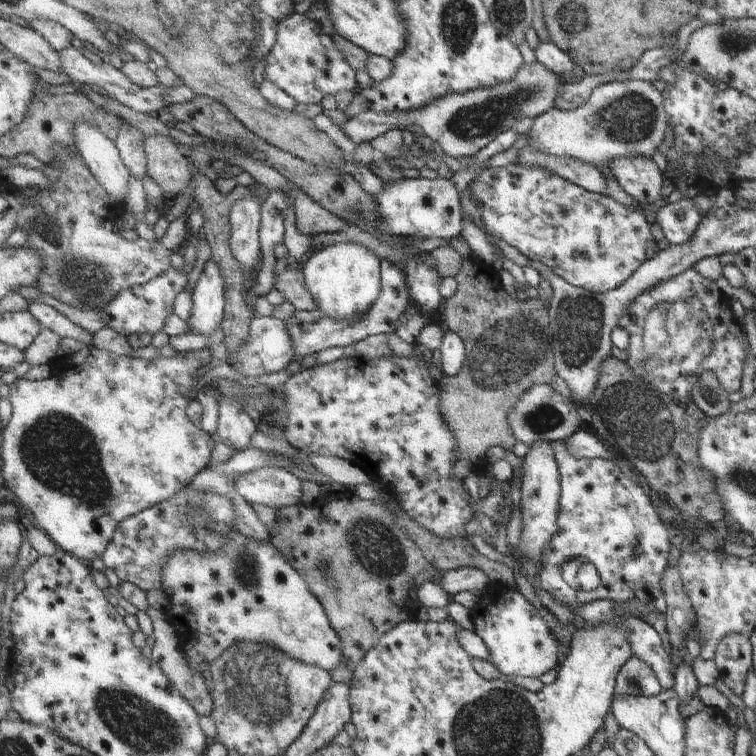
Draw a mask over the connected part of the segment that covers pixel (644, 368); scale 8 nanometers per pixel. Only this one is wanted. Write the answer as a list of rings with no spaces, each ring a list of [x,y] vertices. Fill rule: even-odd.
[[[691,266],[669,280],[657,282],[651,290],[641,292],[619,316],[619,326],[611,330],[609,339],[618,349],[625,349],[625,364],[635,376],[675,402],[685,404],[690,399],[690,388],[696,381],[695,376],[702,370],[713,371],[721,388],[725,392],[735,393],[739,391],[743,376],[745,352],[750,350],[742,326],[735,323],[729,314],[729,299],[715,285],[715,281],[697,274]]]

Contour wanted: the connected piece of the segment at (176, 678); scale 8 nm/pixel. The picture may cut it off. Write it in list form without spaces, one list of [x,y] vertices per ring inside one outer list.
[[[149,606],[149,612],[147,614],[154,622],[154,645],[152,648],[152,655],[150,658],[153,662],[157,662],[159,666],[163,668],[163,672],[167,674],[167,678],[170,678],[171,682],[179,688],[179,692],[191,702],[191,706],[194,706],[195,710],[201,716],[212,716],[214,709],[214,702],[207,690],[207,684],[205,684],[205,676],[203,672],[197,672],[191,668],[187,656],[183,654],[181,650],[181,639],[178,632],[173,628],[173,625],[169,622],[168,615],[165,610],[157,610],[152,606]]]

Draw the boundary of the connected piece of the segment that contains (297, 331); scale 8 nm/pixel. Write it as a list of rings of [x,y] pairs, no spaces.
[[[382,260],[382,293],[373,308],[359,316],[359,318],[329,318],[325,312],[316,311],[297,311],[289,320],[287,328],[291,332],[291,338],[294,339],[296,358],[301,360],[309,354],[321,352],[325,349],[335,347],[343,348],[347,344],[355,344],[371,335],[393,334],[397,330],[397,324],[400,322],[401,314],[405,312],[408,304],[411,302],[407,276],[404,269],[395,266],[389,260]]]

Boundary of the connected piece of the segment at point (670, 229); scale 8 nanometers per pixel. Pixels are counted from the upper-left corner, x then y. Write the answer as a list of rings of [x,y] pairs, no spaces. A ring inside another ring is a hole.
[[[686,197],[675,203],[664,204],[656,212],[656,223],[670,245],[687,242],[700,220],[701,214],[694,205],[693,198]]]

